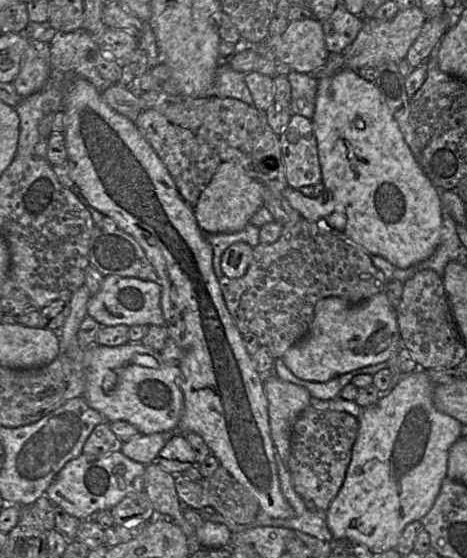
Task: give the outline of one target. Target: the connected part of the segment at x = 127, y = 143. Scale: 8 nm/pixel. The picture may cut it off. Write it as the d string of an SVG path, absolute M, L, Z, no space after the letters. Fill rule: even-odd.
M75 78L68 84L63 99L63 113L64 139L70 166L68 177L93 208L111 218L143 248L162 288L161 309L169 337L183 350L178 366L182 371L180 388L184 404L176 427L163 432L139 434L124 442L120 452L133 461L148 465L173 436L197 433L207 444L210 454L256 499L262 512L274 519L293 517L294 510L280 488L263 375L253 366L242 333L227 309L219 279L213 269L213 247L203 236L193 207L184 201L166 166L142 136L135 122L112 109L102 98L102 93L89 81Z

